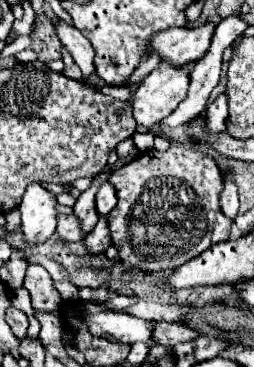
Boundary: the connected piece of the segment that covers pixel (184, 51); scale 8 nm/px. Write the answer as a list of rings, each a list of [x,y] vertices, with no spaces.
[[[212,21],[198,27],[170,27],[152,39],[152,53],[160,53],[172,65],[194,63],[208,51],[214,29]]]

